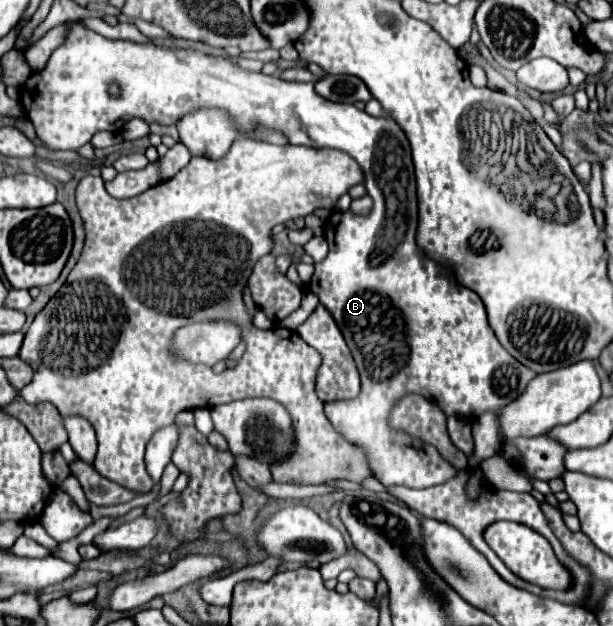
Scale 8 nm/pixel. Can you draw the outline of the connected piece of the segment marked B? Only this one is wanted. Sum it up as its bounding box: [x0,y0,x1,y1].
[20,22,590,608]

